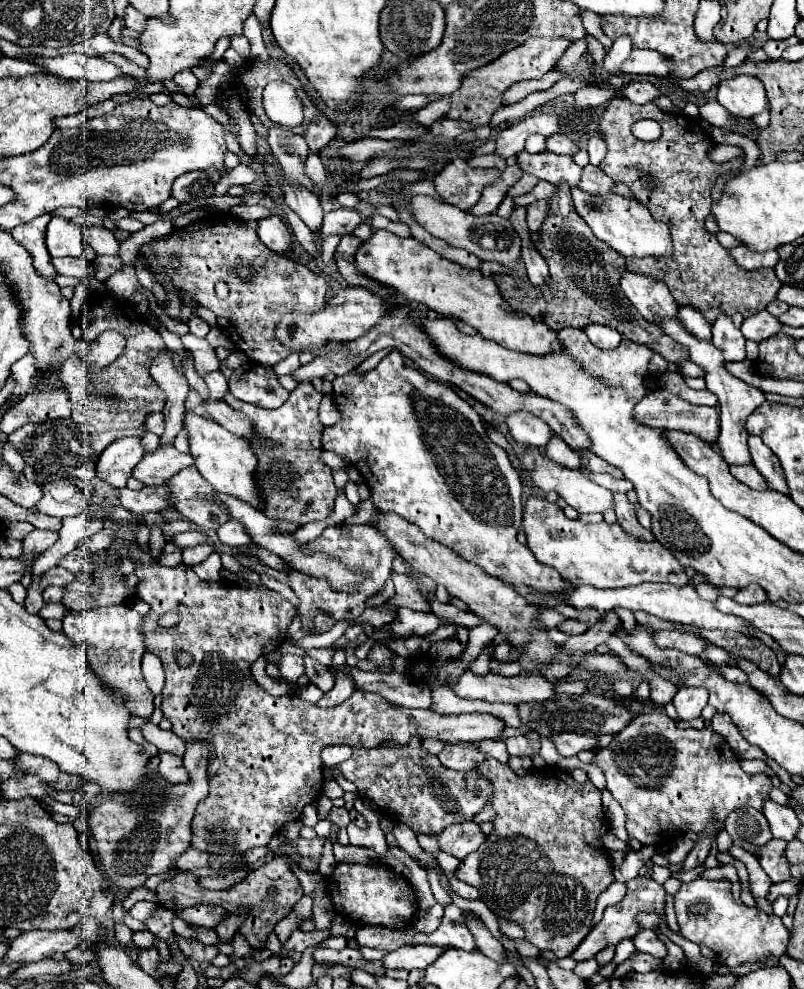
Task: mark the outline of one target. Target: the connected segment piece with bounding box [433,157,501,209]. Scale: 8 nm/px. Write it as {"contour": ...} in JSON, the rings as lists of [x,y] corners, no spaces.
{"contour":[[[455,157],[445,163],[441,173],[437,173],[433,181],[435,181],[435,187],[439,189],[439,195],[447,203],[459,209],[469,209],[479,201],[481,191],[487,185],[495,183],[499,175],[501,175],[499,169],[493,169],[493,167],[471,169],[467,159]]]}

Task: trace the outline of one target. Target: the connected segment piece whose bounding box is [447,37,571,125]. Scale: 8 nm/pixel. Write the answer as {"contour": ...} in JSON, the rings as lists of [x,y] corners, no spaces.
{"contour":[[[531,37],[525,43],[517,45],[515,49],[503,53],[499,59],[491,61],[483,69],[477,69],[477,73],[467,73],[463,77],[463,83],[457,93],[451,95],[451,111],[447,113],[451,119],[457,121],[471,121],[475,125],[485,125],[491,121],[491,115],[503,107],[503,95],[505,91],[523,79],[541,79],[547,71],[555,67],[559,57],[569,49],[571,39],[565,37]]]}

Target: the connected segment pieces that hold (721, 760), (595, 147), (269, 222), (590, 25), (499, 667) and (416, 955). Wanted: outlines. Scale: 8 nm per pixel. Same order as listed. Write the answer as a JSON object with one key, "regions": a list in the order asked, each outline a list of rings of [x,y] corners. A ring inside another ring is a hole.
{"regions":[[[[641,713],[637,715],[607,747],[597,751],[595,761],[607,777],[607,789],[621,803],[627,815],[627,833],[637,839],[641,845],[659,847],[673,833],[703,833],[709,827],[709,821],[715,819],[717,831],[725,827],[725,819],[731,811],[739,807],[755,807],[763,811],[763,803],[769,799],[773,789],[771,777],[767,773],[745,773],[741,769],[741,759],[729,747],[727,739],[713,731],[705,729],[681,729],[665,713]]],[[[593,137],[591,139],[591,143],[589,143],[589,159],[591,159],[591,163],[593,165],[599,165],[601,161],[603,161],[603,157],[605,157],[605,153],[607,153],[607,145],[605,145],[605,141],[601,139],[601,137]],[[593,139],[595,139],[595,143],[593,143]]],[[[271,215],[271,217],[259,219],[257,223],[259,223],[257,235],[259,235],[259,239],[261,239],[271,251],[283,253],[283,251],[291,249],[291,235],[289,235],[287,225],[281,221],[281,217]]],[[[581,9],[581,19],[583,19],[583,25],[585,25],[587,35],[599,39],[599,41],[605,45],[605,49],[609,49],[613,41],[607,39],[607,37],[603,35],[603,29],[601,29],[601,15],[591,13],[591,11],[583,11],[583,9]]],[[[495,659],[491,661],[491,673],[497,673],[497,675],[519,675],[521,673],[521,665],[515,661],[515,663],[497,663]]],[[[411,945],[411,947],[401,947],[393,953],[387,953],[381,963],[385,969],[425,969],[435,961],[435,957],[441,953],[441,947],[431,947],[431,945]]]]}

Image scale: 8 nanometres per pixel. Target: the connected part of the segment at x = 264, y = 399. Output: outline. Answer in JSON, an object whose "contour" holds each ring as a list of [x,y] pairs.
{"contour":[[[247,361],[241,369],[233,371],[229,379],[229,391],[235,399],[265,409],[277,409],[289,397],[285,387],[277,387],[277,375],[273,369],[255,361]]]}

